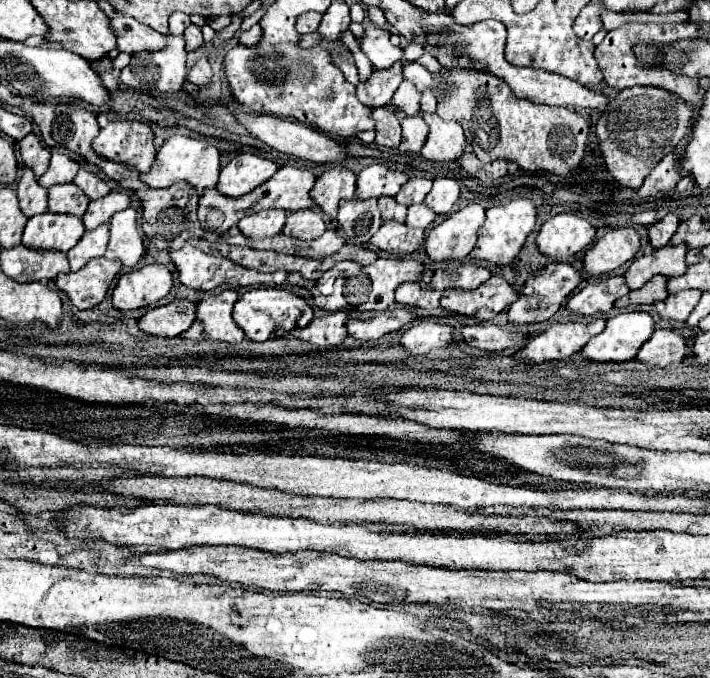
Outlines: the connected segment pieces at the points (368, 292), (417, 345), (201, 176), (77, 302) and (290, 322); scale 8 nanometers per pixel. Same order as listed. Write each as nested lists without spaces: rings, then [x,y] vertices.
[[[403,257],[403,259],[377,259],[375,263],[371,263],[367,267],[361,267],[359,263],[341,263],[341,281],[337,281],[337,289],[333,295],[321,295],[315,281],[305,281],[297,273],[289,273],[287,285],[309,289],[309,293],[315,299],[315,305],[325,311],[339,311],[339,309],[353,309],[353,307],[365,307],[367,311],[383,311],[395,303],[393,293],[401,283],[413,281],[413,283],[429,285],[431,275],[433,275],[433,271],[429,267],[421,265],[419,261],[415,261],[411,257]]]
[[[423,319],[415,321],[401,337],[401,345],[413,355],[413,357],[423,357],[433,349],[447,347],[453,339],[453,327],[433,321],[433,319]]]
[[[173,135],[159,151],[155,157],[155,163],[151,167],[149,173],[141,175],[141,181],[147,187],[153,189],[161,189],[161,187],[171,187],[177,181],[187,181],[189,185],[193,185],[197,189],[197,195],[201,197],[205,189],[211,189],[217,185],[219,179],[219,151],[217,147],[209,145],[205,139],[191,139],[191,137],[183,137],[183,135]]]
[[[97,257],[77,273],[57,275],[55,285],[63,293],[67,293],[67,297],[77,309],[85,311],[85,309],[93,309],[105,299],[107,289],[119,271],[121,271],[121,263],[113,263],[107,261],[105,257]]]
[[[251,289],[243,293],[233,307],[233,321],[243,329],[245,337],[251,341],[265,341],[277,329],[291,331],[295,327],[307,327],[313,319],[313,311],[305,299],[297,297],[287,289]]]

